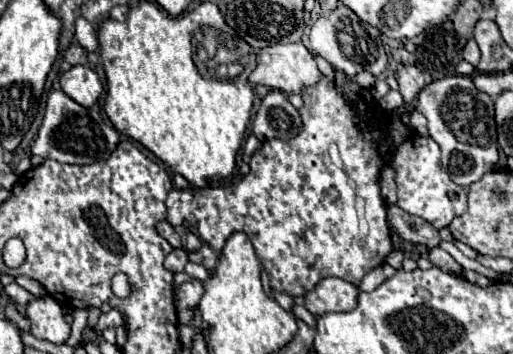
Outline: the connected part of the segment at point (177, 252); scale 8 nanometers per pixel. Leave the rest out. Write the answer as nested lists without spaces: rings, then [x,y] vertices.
[[[174,249],[174,251],[164,259],[164,267],[166,267],[168,271],[172,271],[172,273],[184,271],[186,263],[188,263],[188,255],[186,255],[186,251],[182,251],[182,249]]]

